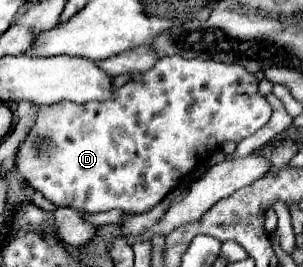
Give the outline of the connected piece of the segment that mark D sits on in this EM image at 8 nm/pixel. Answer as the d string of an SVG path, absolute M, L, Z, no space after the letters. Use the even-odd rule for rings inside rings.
M166 56L166 58L160 58L154 68L144 72L144 76L136 74L132 82L118 88L114 100L86 102L86 104L60 102L60 104L52 104L48 110L40 110L34 128L30 130L26 142L18 150L16 170L20 170L22 180L26 180L34 190L42 192L56 206L72 206L72 208L84 210L88 214L98 214L98 212L106 212L106 210L114 210L114 208L130 212L130 214L142 214L142 212L152 210L180 182L180 178L184 178L188 172L198 168L198 164L206 162L214 148L220 148L228 140L232 140L232 142L244 140L246 136L254 134L258 128L268 124L270 116L272 116L272 108L266 102L266 98L258 92L258 80L254 80L252 74L246 72L246 68L240 68L240 64L220 64L216 60L202 60L202 58L186 60L182 56Z

